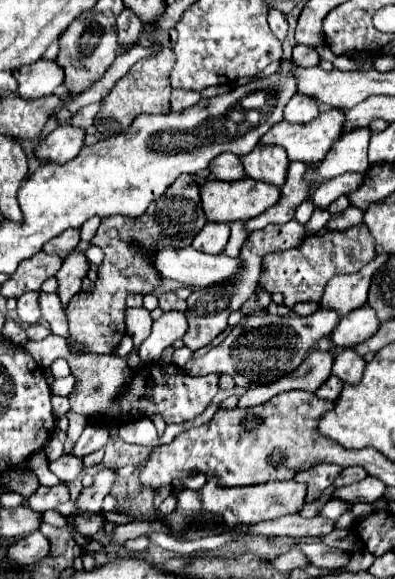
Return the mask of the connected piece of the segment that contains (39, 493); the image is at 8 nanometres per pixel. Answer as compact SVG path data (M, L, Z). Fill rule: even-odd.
M64 484L60 486L54 486L54 488L46 488L46 486L40 486L40 490L36 490L36 494L32 494L32 498L26 498L28 506L32 510L38 510L38 512L46 512L46 510L54 510L58 504L70 500L70 494L68 494L68 488ZM58 492L66 492L66 498L60 496Z

